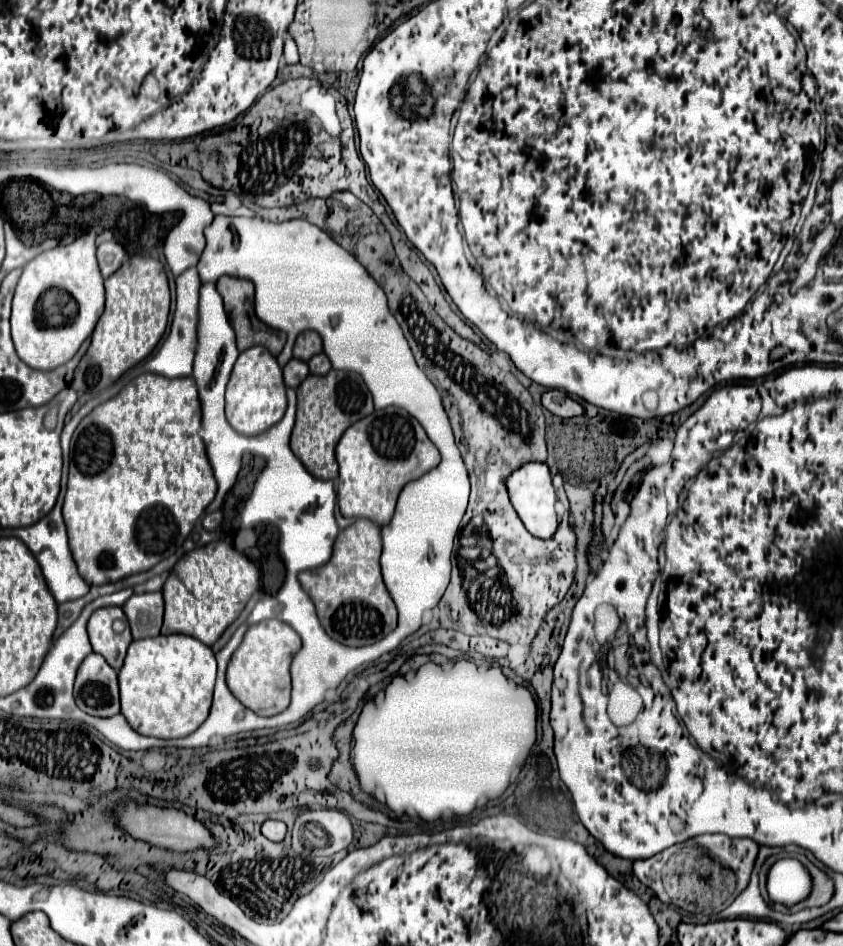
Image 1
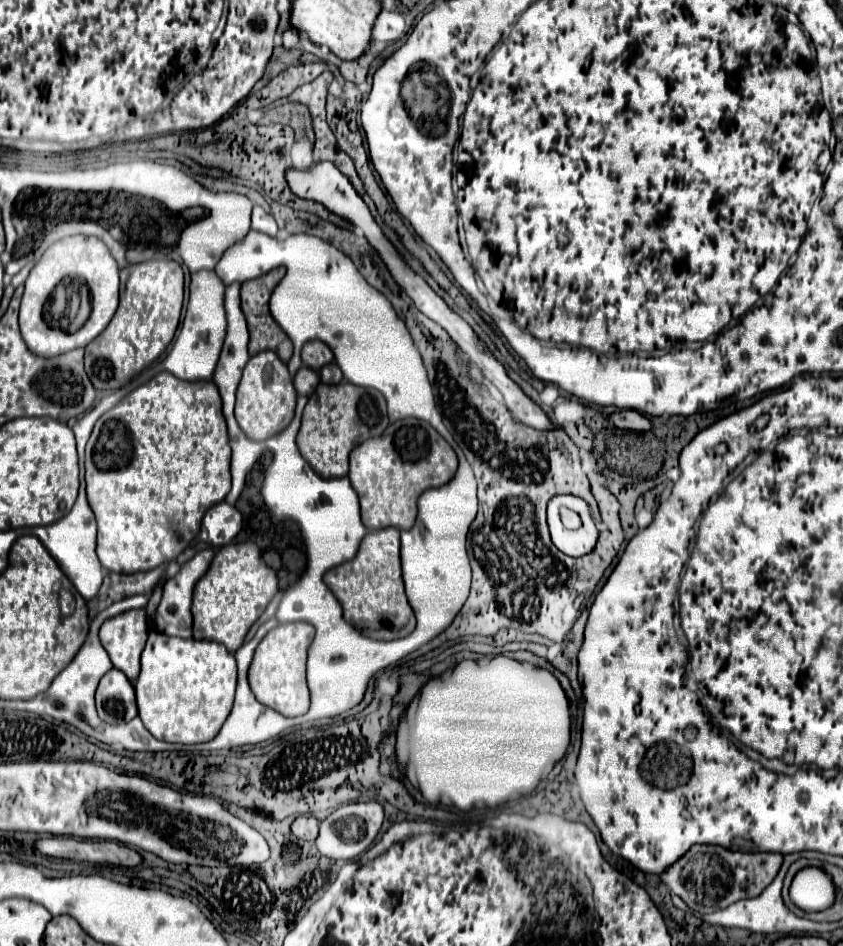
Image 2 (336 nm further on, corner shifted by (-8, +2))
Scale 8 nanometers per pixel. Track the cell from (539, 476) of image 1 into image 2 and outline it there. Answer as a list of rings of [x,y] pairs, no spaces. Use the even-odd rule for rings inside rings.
[[[554,495],[548,503],[548,527],[552,535],[552,543],[570,557],[582,557],[594,549],[598,539],[598,529],[590,517],[590,509],[582,497],[576,495]],[[566,505],[568,509],[576,511],[582,519],[580,529],[566,529],[560,521],[560,507]]]

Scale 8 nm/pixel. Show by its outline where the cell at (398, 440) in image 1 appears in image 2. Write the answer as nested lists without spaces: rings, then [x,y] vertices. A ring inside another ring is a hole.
[[[400,419],[380,437],[370,437],[350,453],[350,483],[360,499],[364,527],[410,529],[416,519],[416,501],[422,491],[448,483],[458,467],[454,449],[422,419]]]

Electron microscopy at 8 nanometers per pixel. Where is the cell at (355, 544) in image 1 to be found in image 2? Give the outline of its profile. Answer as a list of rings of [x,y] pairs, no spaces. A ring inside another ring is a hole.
[[[394,527],[368,531],[360,543],[356,557],[330,569],[324,575],[324,583],[340,601],[344,609],[344,619],[366,637],[392,641],[398,639],[396,635],[402,635],[402,629],[414,623],[414,613],[406,601],[400,571],[400,531]],[[366,621],[370,621],[370,631],[366,629]]]

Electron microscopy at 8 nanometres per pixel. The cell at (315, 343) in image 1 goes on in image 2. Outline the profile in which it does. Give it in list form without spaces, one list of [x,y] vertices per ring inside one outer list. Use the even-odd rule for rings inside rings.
[[[308,341],[304,347],[302,347],[302,363],[306,367],[312,367],[312,369],[320,369],[324,367],[326,363],[330,363],[334,357],[332,357],[332,351],[326,343],[322,341]]]

